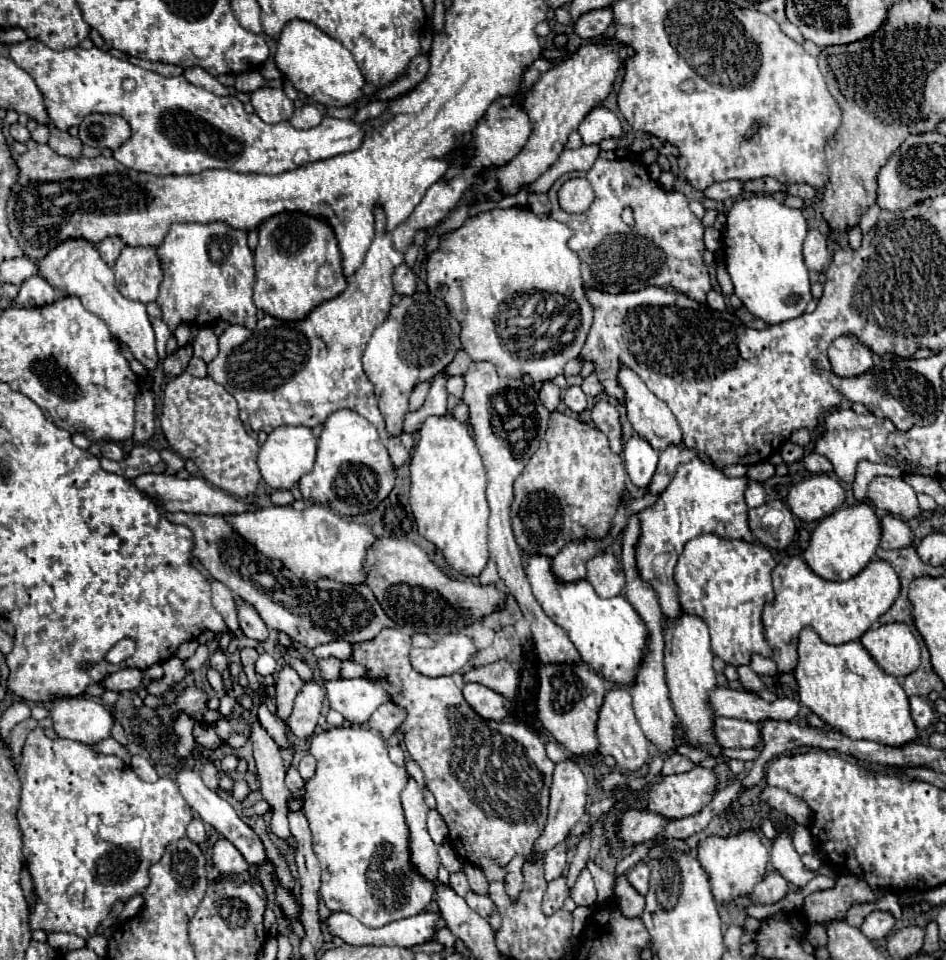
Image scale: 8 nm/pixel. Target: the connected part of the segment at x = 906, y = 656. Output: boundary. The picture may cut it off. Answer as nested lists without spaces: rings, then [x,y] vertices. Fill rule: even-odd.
[[[888,623],[868,629],[860,643],[876,663],[894,677],[906,677],[920,665],[920,643],[906,623]]]

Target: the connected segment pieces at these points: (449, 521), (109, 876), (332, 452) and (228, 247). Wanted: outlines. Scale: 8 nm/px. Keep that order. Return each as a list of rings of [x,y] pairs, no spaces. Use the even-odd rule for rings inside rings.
[[[450,413],[428,417],[410,459],[410,505],[420,535],[434,543],[446,561],[464,575],[480,575],[488,563],[488,503],[486,467],[466,425]]]
[[[40,727],[26,739],[18,777],[22,783],[18,807],[18,825],[24,839],[22,855],[38,897],[36,907],[30,911],[32,929],[64,931],[82,939],[94,935],[116,899],[126,901],[148,887],[150,865],[162,859],[168,843],[186,835],[186,827],[194,819],[176,781],[158,779],[156,783],[146,783],[122,759],[94,753],[90,745],[78,741],[48,739]]]
[[[340,409],[332,413],[318,439],[318,457],[314,469],[300,479],[300,491],[304,499],[330,505],[342,515],[358,515],[376,509],[394,487],[394,465],[386,447],[382,445],[378,431],[372,423],[360,417],[356,411]],[[364,465],[364,467],[342,467]]]
[[[174,223],[164,243],[156,247],[162,261],[162,285],[156,303],[162,309],[162,321],[174,331],[180,323],[190,327],[214,327],[218,321],[254,329],[258,309],[252,303],[254,253],[246,243],[246,233],[228,229],[226,223]],[[212,245],[220,249],[220,263],[212,257]],[[200,297],[200,299],[198,299]]]

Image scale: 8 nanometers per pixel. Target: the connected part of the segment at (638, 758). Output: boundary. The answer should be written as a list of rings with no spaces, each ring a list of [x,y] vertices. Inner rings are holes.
[[[618,687],[606,693],[598,717],[598,739],[600,739],[600,753],[614,757],[618,767],[624,767],[630,773],[638,771],[648,761],[648,741],[638,725],[632,707],[632,695],[626,687]]]

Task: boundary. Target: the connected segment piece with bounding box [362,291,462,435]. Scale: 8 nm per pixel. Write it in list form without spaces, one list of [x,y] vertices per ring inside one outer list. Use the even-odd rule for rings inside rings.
[[[422,291],[402,297],[402,301],[390,309],[386,321],[374,329],[362,363],[366,377],[374,385],[378,407],[390,435],[402,433],[402,421],[408,415],[408,397],[412,389],[422,381],[434,379],[454,359],[460,347],[460,325],[450,315],[446,303]]]

